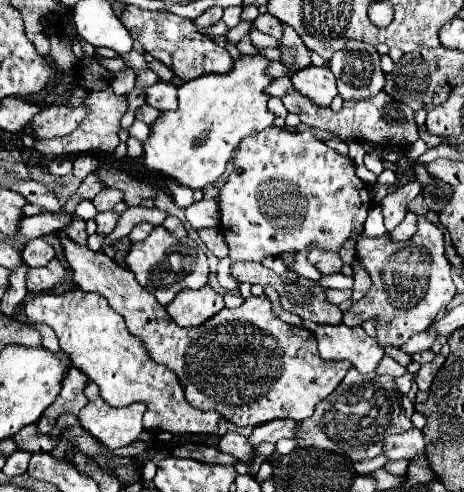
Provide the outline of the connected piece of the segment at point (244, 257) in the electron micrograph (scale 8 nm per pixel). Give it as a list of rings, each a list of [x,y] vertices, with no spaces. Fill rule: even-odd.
[[[269,127],[245,139],[237,147],[233,171],[219,195],[221,229],[229,245],[229,257],[221,259],[217,269],[219,285],[227,291],[239,291],[239,285],[231,277],[231,265],[239,261],[261,261],[267,255],[277,257],[285,251],[305,251],[311,245],[325,251],[339,251],[351,235],[363,231],[369,207],[369,187],[357,177],[353,161],[315,139],[311,131],[285,131]]]

